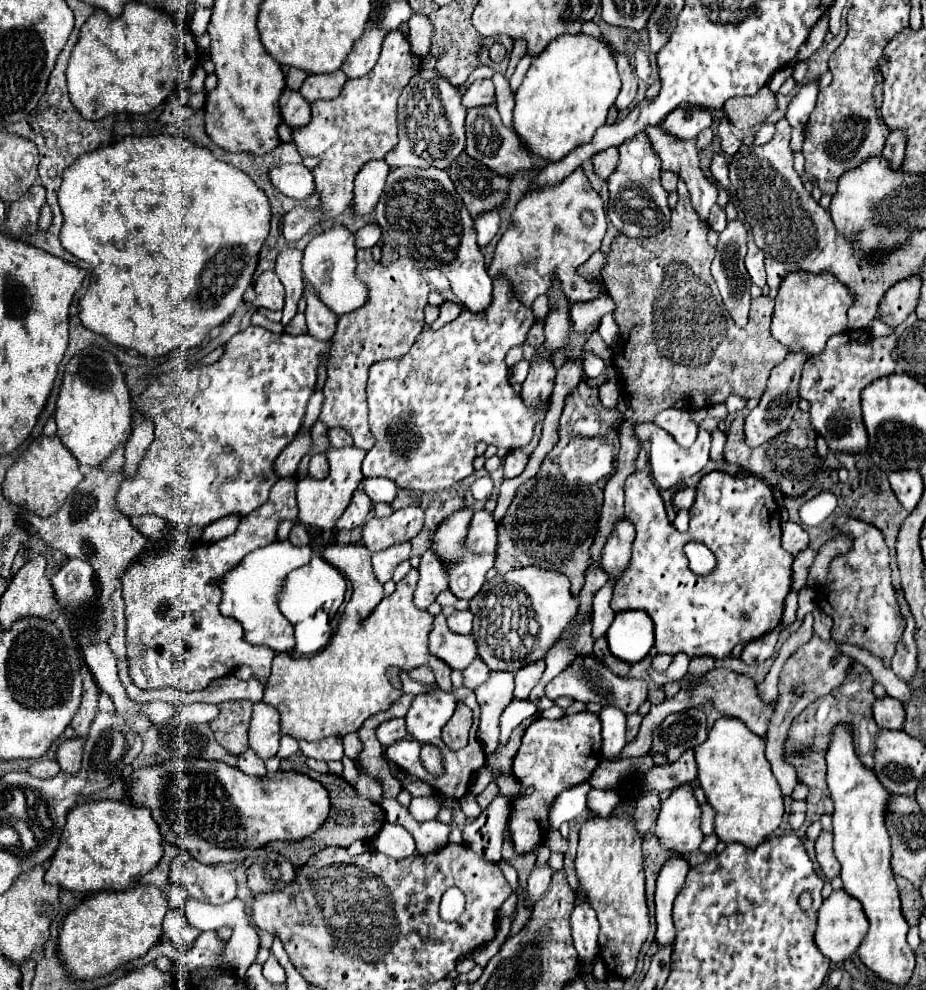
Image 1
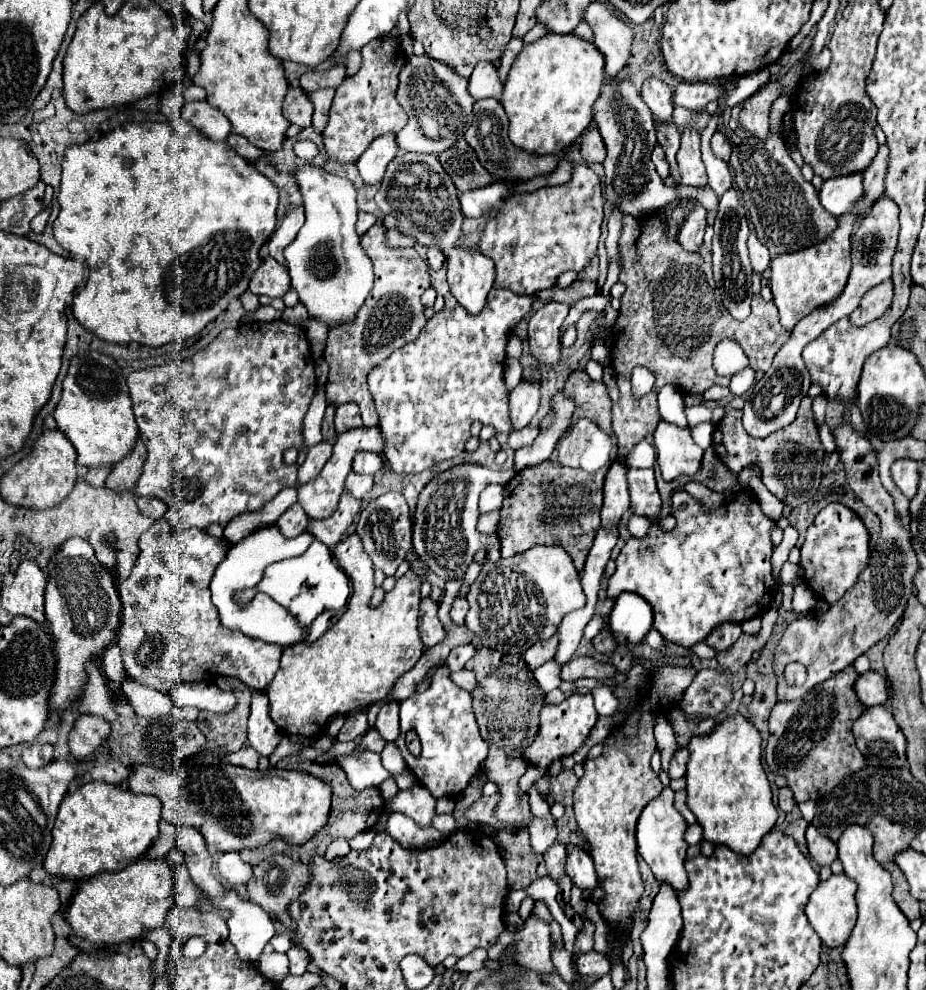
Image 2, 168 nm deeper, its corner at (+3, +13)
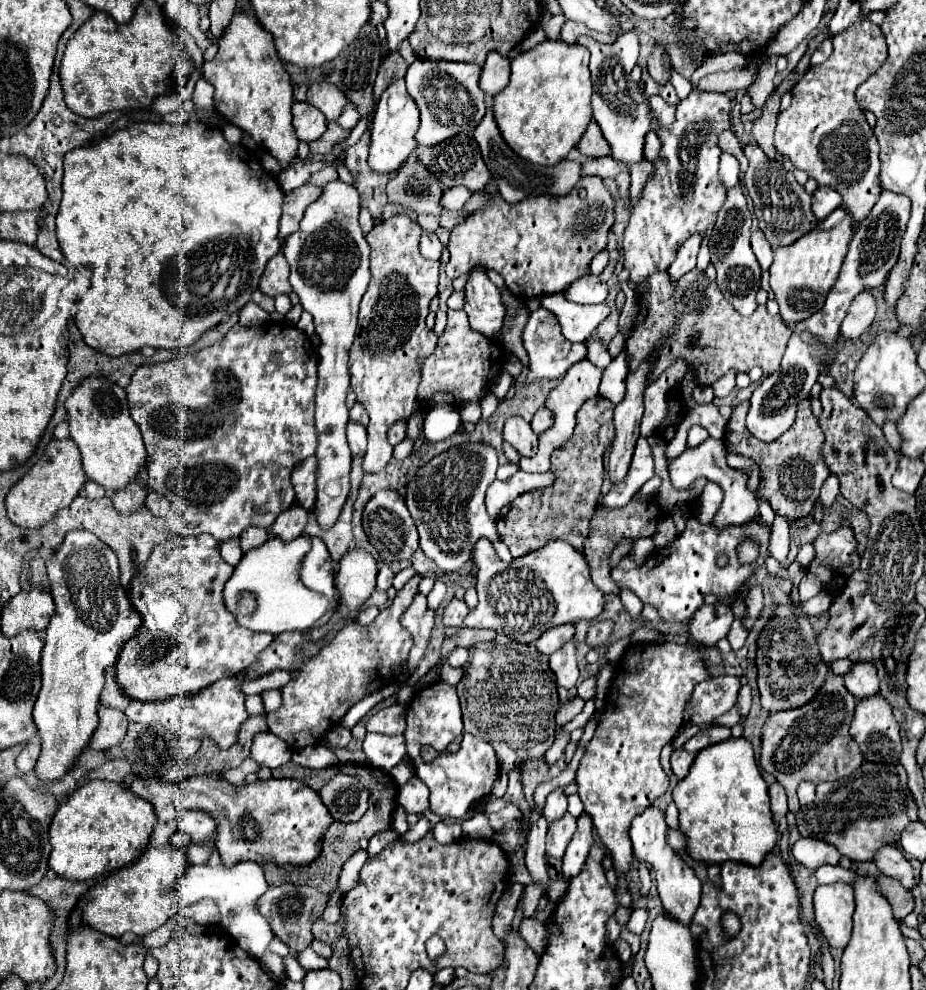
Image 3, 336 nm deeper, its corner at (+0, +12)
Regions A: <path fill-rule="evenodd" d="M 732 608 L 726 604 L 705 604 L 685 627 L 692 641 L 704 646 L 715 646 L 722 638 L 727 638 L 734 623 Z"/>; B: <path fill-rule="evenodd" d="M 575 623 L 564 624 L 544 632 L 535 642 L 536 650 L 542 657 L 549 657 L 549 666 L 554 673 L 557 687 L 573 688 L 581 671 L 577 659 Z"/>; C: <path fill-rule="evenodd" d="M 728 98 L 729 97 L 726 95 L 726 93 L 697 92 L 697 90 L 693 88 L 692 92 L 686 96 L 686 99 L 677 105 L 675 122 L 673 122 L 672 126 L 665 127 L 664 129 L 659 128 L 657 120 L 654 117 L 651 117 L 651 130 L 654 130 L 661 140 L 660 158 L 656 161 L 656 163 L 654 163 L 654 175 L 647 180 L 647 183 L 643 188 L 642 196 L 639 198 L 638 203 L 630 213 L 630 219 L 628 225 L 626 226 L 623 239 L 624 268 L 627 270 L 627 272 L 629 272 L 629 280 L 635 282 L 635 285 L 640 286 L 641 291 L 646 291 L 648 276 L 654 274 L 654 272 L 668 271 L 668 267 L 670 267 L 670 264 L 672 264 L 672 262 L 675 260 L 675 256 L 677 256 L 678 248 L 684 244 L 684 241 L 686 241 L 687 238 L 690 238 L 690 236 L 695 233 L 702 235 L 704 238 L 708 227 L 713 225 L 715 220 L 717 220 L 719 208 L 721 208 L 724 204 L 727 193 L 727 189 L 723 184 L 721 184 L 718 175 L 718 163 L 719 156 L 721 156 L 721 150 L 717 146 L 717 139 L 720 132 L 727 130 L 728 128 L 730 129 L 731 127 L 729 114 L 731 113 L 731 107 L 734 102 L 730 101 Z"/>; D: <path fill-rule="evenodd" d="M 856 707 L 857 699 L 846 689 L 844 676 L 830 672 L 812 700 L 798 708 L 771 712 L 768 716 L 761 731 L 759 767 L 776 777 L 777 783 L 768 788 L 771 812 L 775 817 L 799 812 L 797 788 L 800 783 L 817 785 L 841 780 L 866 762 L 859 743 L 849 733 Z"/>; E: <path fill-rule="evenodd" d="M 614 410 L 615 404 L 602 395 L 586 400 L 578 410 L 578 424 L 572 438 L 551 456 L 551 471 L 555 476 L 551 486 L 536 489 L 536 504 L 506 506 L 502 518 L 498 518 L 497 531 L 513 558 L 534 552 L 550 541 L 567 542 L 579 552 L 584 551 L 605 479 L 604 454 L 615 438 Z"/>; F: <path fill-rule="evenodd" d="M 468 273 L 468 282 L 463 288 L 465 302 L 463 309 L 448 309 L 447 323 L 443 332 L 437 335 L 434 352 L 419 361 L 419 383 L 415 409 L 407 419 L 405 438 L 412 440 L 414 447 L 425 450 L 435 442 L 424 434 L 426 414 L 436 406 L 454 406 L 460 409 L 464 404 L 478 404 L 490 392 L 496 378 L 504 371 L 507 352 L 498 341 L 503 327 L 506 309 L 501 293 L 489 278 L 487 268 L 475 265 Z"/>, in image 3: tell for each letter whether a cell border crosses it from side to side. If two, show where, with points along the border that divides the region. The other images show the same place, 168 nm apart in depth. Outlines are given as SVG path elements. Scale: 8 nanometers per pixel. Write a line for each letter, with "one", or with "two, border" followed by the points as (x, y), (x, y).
A: one
B: two, border (575, 635), (562, 645), (549, 657)
C: one
D: two, border (777, 783), (785, 791), (789, 811)
E: one
F: two, border (463, 308), (469, 324), (474, 329), (497, 339)

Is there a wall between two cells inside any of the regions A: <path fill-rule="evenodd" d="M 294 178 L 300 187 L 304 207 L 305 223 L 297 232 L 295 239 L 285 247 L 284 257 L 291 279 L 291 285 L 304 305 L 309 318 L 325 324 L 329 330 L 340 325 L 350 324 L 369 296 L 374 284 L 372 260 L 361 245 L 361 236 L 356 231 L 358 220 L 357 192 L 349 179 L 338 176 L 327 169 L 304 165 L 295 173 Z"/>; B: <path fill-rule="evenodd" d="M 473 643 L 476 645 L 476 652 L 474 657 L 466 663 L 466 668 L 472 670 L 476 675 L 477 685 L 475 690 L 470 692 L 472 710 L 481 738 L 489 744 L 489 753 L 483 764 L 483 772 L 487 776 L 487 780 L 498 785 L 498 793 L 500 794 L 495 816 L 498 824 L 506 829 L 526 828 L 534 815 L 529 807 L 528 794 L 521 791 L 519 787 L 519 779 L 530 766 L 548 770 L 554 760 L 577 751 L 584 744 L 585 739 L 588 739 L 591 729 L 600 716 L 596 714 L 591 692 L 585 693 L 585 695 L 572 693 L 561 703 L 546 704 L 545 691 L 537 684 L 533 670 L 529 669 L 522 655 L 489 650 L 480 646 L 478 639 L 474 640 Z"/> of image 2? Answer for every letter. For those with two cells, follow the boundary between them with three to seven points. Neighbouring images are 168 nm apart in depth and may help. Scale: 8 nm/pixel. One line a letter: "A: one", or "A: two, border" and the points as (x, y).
A: one
B: two, border (545, 703), (539, 712), (537, 734), (532, 743), (523, 752), (524, 759), (530, 765)

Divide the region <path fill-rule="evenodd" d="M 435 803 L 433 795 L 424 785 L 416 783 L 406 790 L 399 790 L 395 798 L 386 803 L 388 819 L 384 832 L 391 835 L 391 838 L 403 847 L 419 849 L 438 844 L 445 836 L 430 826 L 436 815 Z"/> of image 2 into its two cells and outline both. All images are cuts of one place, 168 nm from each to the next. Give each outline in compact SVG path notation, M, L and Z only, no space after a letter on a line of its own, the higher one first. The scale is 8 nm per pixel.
M416 783L406 790L399 790L395 798L386 803L386 812L398 812L407 815L420 826L430 826L436 815L435 803L427 787Z
M394 812L388 814L384 832L391 835L391 838L403 847L426 848L434 846L445 838L437 829L432 826L420 826L407 815Z

